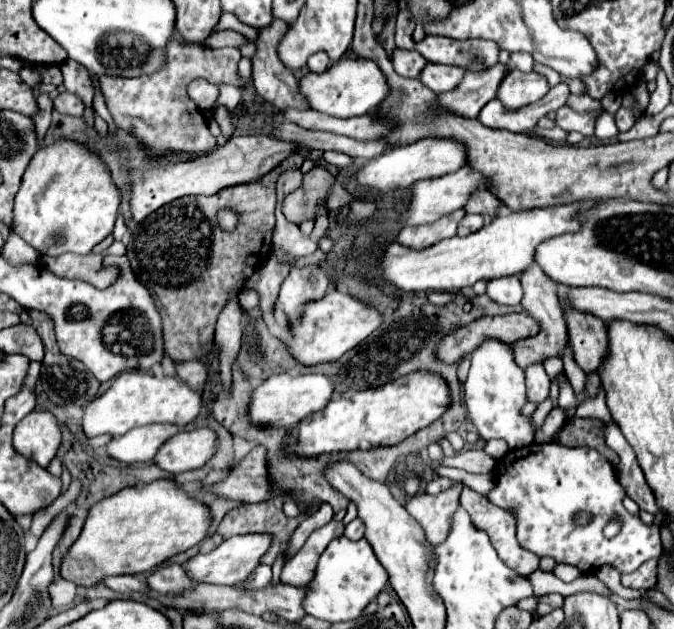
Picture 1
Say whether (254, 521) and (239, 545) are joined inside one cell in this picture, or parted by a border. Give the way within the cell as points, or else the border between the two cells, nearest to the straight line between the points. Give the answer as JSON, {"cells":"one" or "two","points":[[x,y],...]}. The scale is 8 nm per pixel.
{"cells":"two","points":[[225,538],[251,533],[268,533],[274,536],[274,541],[271,543],[271,547],[269,547],[267,554],[262,558],[260,564]]}

